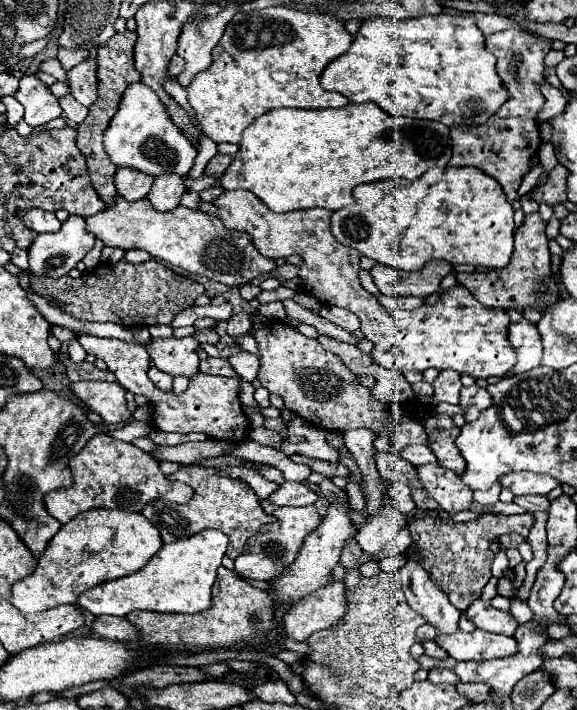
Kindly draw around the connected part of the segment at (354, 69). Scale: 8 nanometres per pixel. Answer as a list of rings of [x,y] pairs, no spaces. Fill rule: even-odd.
[[[413,17],[413,19],[367,19],[359,33],[353,37],[351,49],[331,61],[321,75],[321,85],[327,91],[345,95],[351,103],[373,101],[381,109],[397,117],[441,121],[447,127],[479,127],[487,117],[495,115],[497,109],[507,101],[509,93],[495,73],[495,55],[485,49],[485,37],[475,25],[473,17]]]

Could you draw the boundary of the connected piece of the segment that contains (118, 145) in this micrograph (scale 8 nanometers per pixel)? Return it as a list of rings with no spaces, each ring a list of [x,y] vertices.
[[[141,81],[131,83],[125,89],[119,111],[113,115],[109,129],[105,131],[103,145],[117,167],[137,169],[153,177],[163,173],[177,173],[183,177],[193,167],[193,159],[197,155],[197,149],[171,121],[167,109],[163,109],[163,103],[155,95],[155,91]]]

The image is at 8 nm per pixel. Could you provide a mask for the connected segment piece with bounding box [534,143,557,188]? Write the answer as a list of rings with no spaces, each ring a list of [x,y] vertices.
[[[543,143],[543,145],[539,147],[539,161],[541,161],[541,165],[543,165],[544,173],[534,186],[534,188],[544,185],[547,179],[547,175],[549,175],[551,169],[553,169],[553,167],[557,165],[555,149],[553,149],[553,145],[551,145],[551,143]]]

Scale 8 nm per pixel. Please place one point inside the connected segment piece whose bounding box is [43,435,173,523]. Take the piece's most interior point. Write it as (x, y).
(106, 473)

